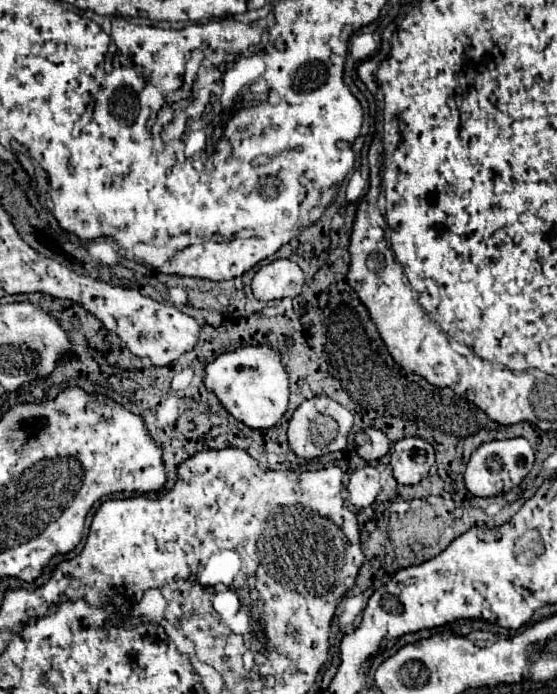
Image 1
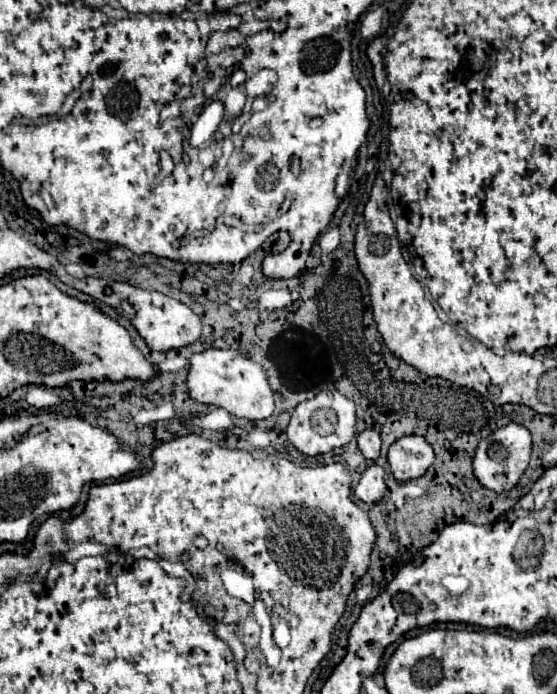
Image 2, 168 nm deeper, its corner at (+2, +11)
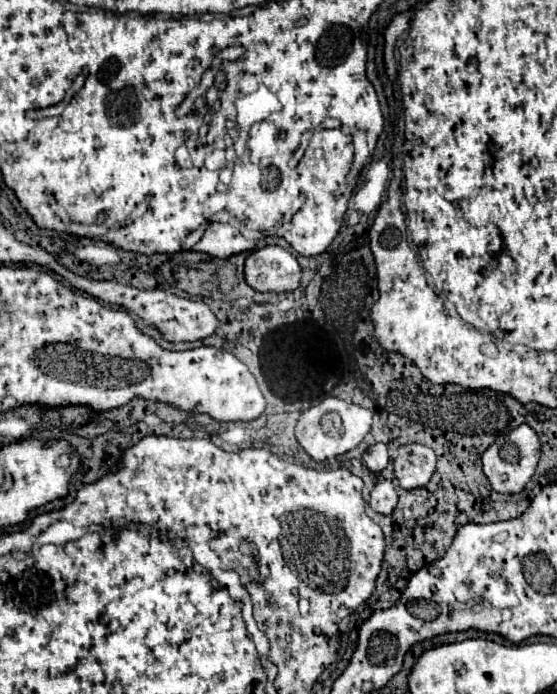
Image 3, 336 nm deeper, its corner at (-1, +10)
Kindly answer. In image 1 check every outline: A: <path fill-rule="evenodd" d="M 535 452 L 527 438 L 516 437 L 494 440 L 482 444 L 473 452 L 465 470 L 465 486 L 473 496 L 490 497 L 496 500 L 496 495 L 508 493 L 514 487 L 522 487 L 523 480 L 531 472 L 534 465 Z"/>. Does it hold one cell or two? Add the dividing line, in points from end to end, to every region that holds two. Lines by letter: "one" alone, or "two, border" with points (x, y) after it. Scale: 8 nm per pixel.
A: one

